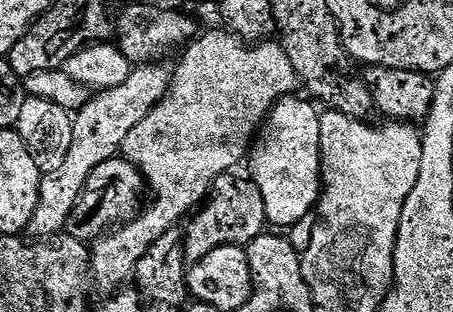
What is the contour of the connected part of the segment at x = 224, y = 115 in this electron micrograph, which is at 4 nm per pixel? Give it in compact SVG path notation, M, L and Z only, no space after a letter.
M218 28L200 37L198 34L182 50L183 58L179 66L174 66L169 91L161 103L157 103L157 107L153 107L153 111L149 111L149 115L145 115L145 119L141 119L141 123L137 123L137 127L133 127L133 131L129 131L129 136L125 138L122 156L138 167L146 188L155 192L155 202L148 209L146 206L135 220L103 234L90 246L90 276L94 284L95 281L99 284L100 291L107 293L103 295L114 294L120 287L126 286L134 278L137 263L141 263L145 251L149 251L149 247L153 247L161 235L176 228L180 224L178 221L182 222L210 194L211 185L221 174L232 172L239 167L235 165L242 161L244 164L271 108L282 97L296 92L297 78L293 63L289 63L289 55L285 55L282 45L271 39L250 45L226 28Z

